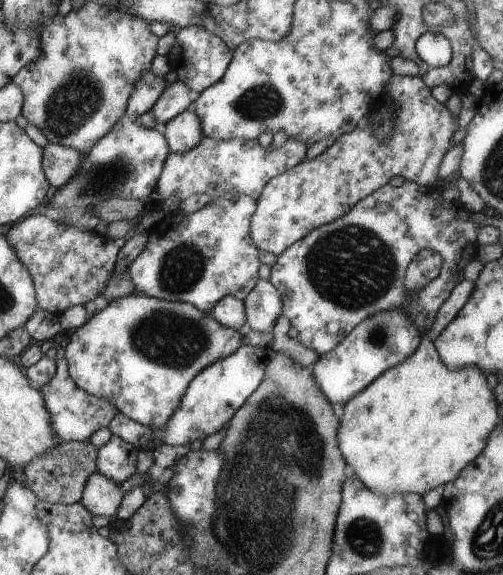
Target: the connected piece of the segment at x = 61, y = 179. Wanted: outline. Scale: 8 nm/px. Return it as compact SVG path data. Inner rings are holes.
M49 143L45 149L43 171L50 185L58 189L73 178L82 162L85 162L85 155L76 148Z

